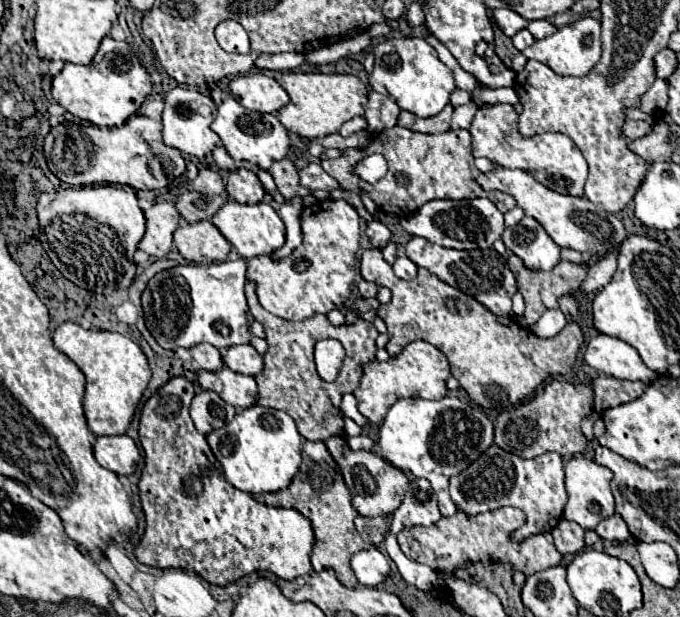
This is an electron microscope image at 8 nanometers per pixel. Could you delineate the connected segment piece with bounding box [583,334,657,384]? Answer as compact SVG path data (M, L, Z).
M605 334L589 340L583 358L591 368L613 378L641 380L645 384L651 384L657 378L657 374L643 364L639 352L633 346Z

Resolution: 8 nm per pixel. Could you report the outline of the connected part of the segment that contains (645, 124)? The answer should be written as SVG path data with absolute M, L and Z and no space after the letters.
M627 120L625 126L623 126L623 130L625 130L625 136L627 136L629 140L635 140L635 138L645 136L645 134L651 130L653 124L655 124L655 122Z

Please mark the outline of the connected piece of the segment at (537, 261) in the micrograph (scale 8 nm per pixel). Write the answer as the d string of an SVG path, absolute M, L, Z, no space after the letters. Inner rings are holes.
M525 216L519 224L505 228L501 240L513 254L523 260L529 270L551 270L559 262L561 248L531 216Z

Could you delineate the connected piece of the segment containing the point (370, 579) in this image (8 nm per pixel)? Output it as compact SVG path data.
M369 548L353 554L351 568L357 580L365 586L377 586L389 576L389 562L377 548Z

